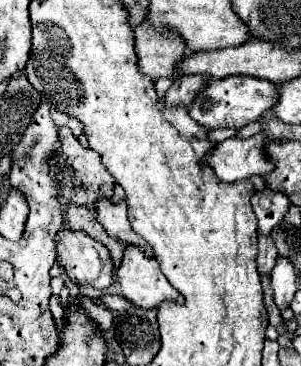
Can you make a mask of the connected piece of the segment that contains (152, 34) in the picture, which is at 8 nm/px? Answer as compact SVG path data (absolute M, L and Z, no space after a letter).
M147 21L135 29L135 53L139 71L157 81L159 77L171 77L175 63L185 53L185 43L175 33L157 33Z

